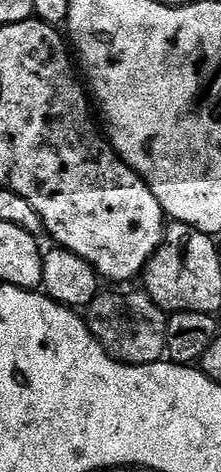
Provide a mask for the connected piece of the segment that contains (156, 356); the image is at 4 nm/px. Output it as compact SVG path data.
M102 291L89 303L84 317L93 337L122 364L156 364L166 355L166 321L144 295L120 296Z

